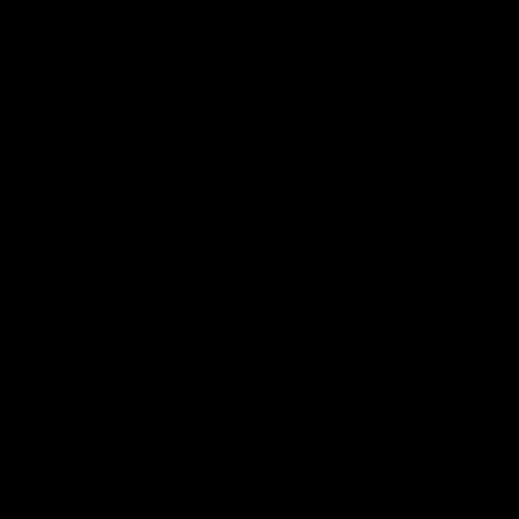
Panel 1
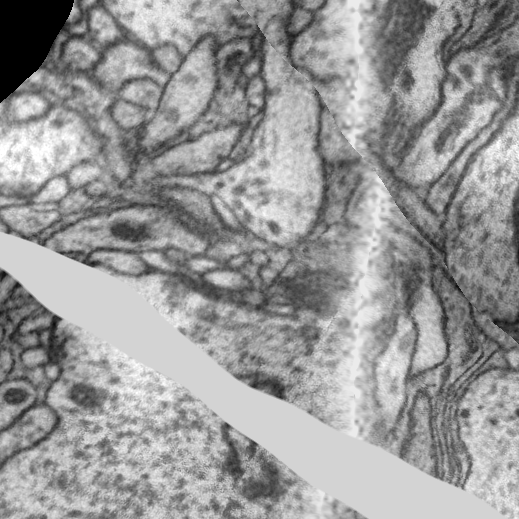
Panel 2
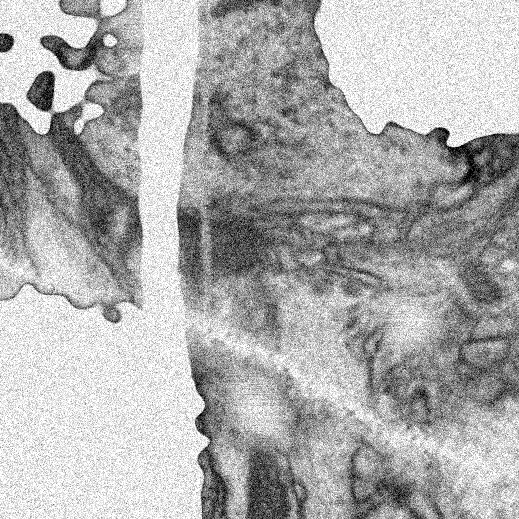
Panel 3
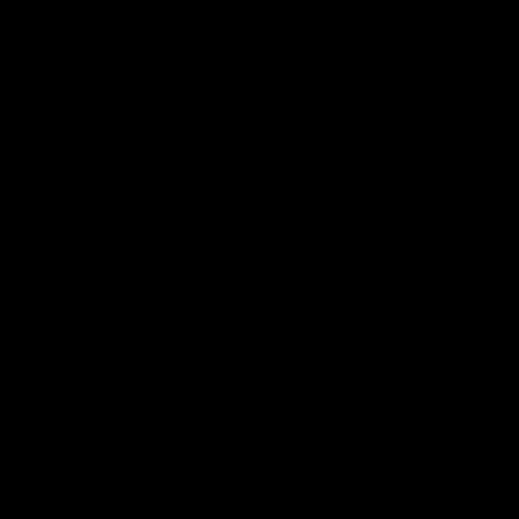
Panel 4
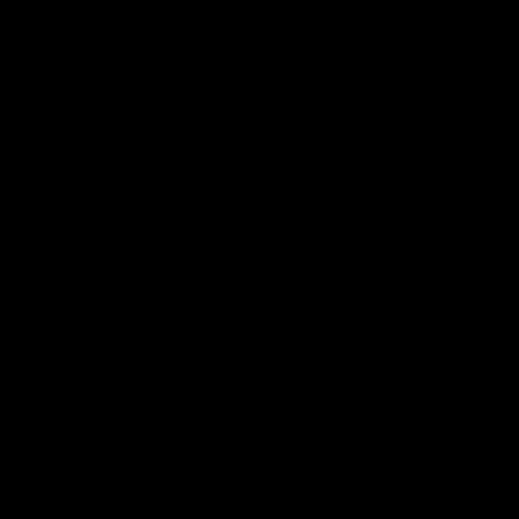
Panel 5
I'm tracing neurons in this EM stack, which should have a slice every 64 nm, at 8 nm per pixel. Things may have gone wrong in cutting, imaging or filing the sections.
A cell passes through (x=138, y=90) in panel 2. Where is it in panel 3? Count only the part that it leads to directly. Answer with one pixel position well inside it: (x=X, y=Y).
(x=489, y=354)

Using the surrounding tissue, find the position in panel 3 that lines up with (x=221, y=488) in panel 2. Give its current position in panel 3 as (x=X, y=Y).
(x=220, y=74)

